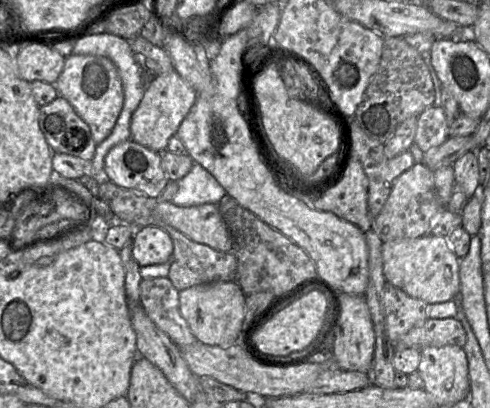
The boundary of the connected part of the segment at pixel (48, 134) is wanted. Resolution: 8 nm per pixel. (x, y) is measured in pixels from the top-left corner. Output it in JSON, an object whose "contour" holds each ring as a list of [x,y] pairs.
{"contour":[[[62,96],[39,108],[39,127],[53,153],[91,162],[96,149],[89,126]]]}

